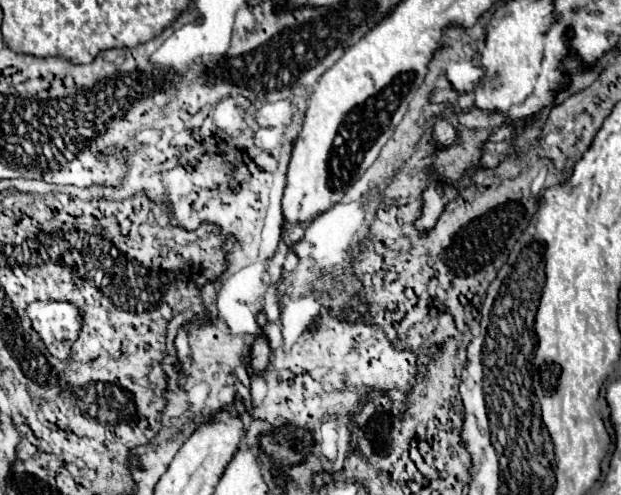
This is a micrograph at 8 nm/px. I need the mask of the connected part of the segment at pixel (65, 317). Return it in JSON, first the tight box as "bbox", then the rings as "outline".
{"bbox":[27,301,81,359],"outline":[[[37,301],[27,309],[33,329],[43,337],[43,343],[57,359],[69,359],[69,347],[77,339],[81,311],[71,303]]]}

